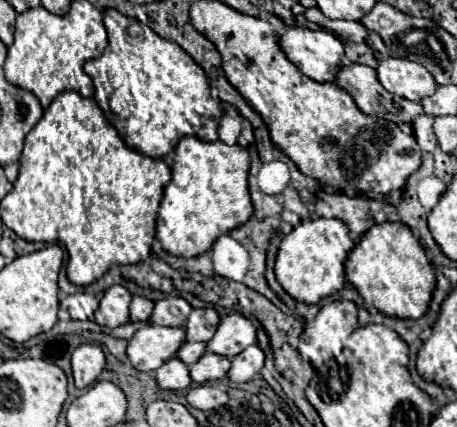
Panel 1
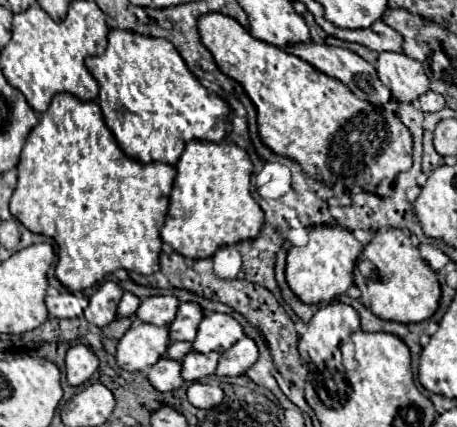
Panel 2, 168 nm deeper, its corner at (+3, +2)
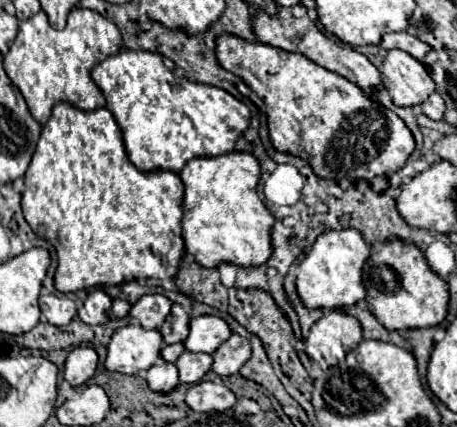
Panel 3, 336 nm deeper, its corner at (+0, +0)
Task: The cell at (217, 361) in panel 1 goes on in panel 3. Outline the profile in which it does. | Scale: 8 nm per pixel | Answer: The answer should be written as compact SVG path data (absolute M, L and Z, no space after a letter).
M183 351L181 357L175 361L177 369L179 369L179 381L181 383L197 383L203 379L203 375L211 369L213 365L213 357L207 353L191 353L191 351Z

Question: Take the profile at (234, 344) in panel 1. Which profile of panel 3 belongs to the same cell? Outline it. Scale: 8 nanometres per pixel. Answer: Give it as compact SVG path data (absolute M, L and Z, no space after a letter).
M201 315L189 321L189 335L183 341L185 349L191 353L213 353L221 343L231 337L231 329L221 317Z

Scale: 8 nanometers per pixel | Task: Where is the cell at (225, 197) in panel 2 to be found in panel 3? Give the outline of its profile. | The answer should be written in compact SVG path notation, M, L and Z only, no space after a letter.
M225 153L219 157L195 157L179 173L185 183L183 239L185 249L203 267L233 263L259 267L271 253L271 227L275 217L257 195L261 177L259 161L251 153Z

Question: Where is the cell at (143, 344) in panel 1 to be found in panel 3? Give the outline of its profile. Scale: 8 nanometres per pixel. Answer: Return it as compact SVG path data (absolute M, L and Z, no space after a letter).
M125 325L111 335L105 369L127 375L145 371L161 357L161 347L163 339L159 331L147 331L139 325Z

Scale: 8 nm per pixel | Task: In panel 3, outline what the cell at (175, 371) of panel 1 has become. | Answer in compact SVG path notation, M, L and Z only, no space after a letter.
M157 361L151 369L147 369L145 379L153 391L167 393L179 385L179 371L177 371L175 363Z

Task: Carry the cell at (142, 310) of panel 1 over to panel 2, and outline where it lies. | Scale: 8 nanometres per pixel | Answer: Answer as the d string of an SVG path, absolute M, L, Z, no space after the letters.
M124 293L120 305L118 305L118 317L134 317L140 307L140 299L132 293Z

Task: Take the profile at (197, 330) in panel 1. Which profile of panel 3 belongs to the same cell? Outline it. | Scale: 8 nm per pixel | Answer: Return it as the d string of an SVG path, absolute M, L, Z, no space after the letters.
M173 305L171 313L167 315L165 323L161 325L159 333L163 335L163 343L181 343L187 337L187 323L191 319L191 313L183 305Z

